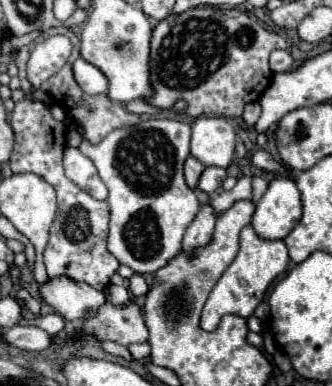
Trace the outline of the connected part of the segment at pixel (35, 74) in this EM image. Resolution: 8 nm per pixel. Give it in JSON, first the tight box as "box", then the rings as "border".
{"box":[28,36,72,88],"border":[[[50,36],[40,42],[28,60],[28,80],[38,88],[44,80],[54,76],[66,62],[72,52],[72,44],[66,36]]]}

